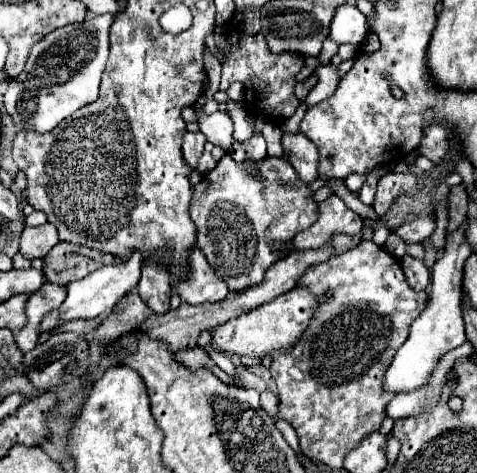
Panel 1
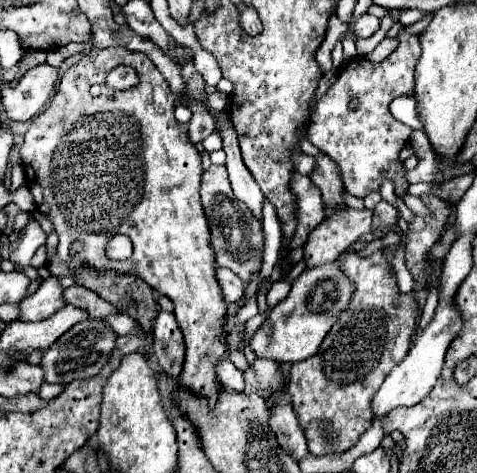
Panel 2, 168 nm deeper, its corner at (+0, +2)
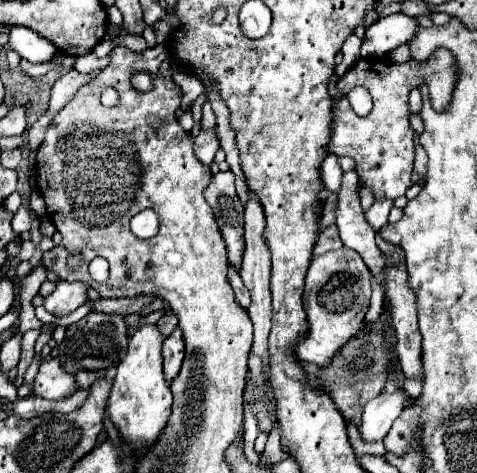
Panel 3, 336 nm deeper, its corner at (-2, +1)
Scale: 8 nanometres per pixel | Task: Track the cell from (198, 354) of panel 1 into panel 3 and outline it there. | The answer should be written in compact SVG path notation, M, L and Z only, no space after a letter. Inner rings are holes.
M178 328L164 340L162 354L164 354L164 376L166 376L166 382L170 384L180 372L180 366L184 360L184 340Z

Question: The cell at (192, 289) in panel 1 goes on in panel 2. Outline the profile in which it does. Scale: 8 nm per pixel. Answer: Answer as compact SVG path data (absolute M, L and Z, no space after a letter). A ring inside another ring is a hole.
M216 269L216 279L222 291L222 297L226 303L230 301L238 301L238 297L242 297L244 293L244 283L238 281L236 273L230 273L230 269Z

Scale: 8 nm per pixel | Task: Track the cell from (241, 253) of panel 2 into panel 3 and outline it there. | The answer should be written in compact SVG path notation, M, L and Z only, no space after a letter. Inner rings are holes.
M230 170L214 174L204 196L212 206L222 230L228 262L238 270L242 266L244 252L244 208L234 188L234 174Z

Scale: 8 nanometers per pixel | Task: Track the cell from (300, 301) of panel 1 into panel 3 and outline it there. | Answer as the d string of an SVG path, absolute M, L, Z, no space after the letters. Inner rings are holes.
M342 246L316 256L310 264L306 286L304 286L304 310L308 314L310 330L306 338L296 346L296 356L300 362L314 362L318 366L328 366L340 350L354 340L364 324L364 316L370 306L370 270L364 260L350 248ZM320 292L320 304L318 304Z

